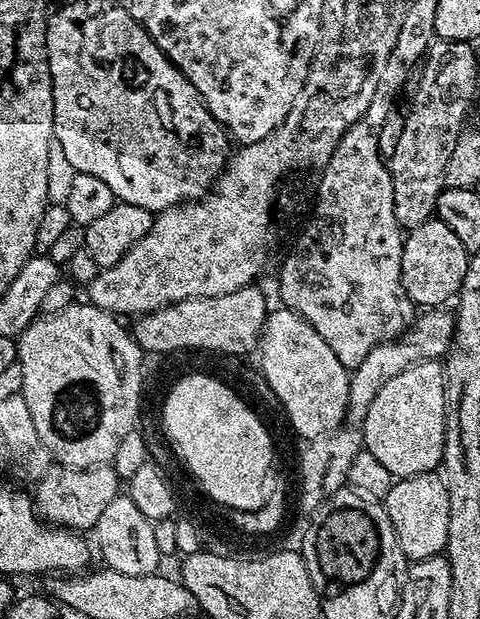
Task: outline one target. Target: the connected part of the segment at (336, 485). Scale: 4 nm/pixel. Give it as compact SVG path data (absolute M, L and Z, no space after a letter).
M446 310L423 311L403 336L373 348L364 362L360 362L360 366L350 372L348 406L342 427L329 432L327 436L309 441L298 460L298 480L302 483L302 493L298 500L307 514L317 512L331 496L342 491L348 478L348 469L352 467L352 458L356 458L356 454L364 448L362 423L364 418L368 418L368 406L372 406L372 398L380 394L384 382L392 382L396 374L414 364L423 364L425 360L441 361L449 352L450 344L454 341L454 312L442 311Z

